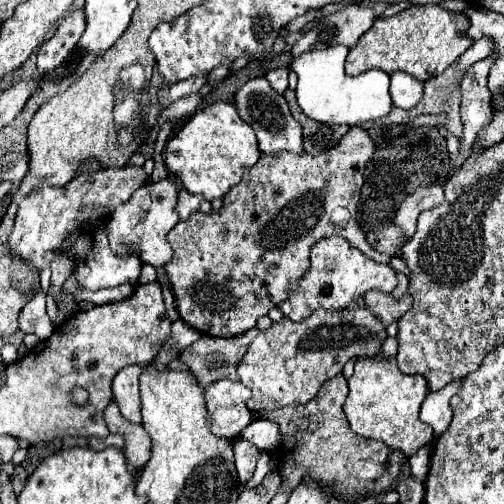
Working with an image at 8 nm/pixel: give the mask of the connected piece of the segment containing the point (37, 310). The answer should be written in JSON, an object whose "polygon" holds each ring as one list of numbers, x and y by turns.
{"polygon":[[38,292,20,314,20,330,26,334,36,334,40,340,48,340,54,326,46,314,46,292]]}

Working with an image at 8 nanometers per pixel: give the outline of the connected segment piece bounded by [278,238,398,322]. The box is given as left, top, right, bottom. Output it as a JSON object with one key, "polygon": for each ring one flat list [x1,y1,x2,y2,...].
{"polygon":[[322,238,320,242,316,242,310,252,310,262,310,272,306,272,306,276,300,280,298,290,290,292,290,298,278,306,284,316,294,322,300,322,318,308,344,310,358,298,362,298,368,290,380,290,390,294,398,284,394,268,374,262,364,252,352,248,344,238]]}

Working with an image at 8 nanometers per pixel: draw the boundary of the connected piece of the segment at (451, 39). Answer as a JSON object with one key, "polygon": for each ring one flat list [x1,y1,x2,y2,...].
{"polygon":[[410,6,396,16,376,18,372,28,358,40,356,48,350,50,346,58,346,74,356,76,370,68,380,68,388,74,402,70,426,82,442,74,460,54,472,46,468,28,470,22,466,14,450,12,442,6]]}

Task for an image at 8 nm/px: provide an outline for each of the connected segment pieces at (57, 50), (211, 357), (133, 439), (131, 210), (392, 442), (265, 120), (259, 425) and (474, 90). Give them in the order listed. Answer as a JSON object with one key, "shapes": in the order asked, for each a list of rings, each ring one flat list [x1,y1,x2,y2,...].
{"shapes":[[[76,10,72,14,68,14,60,26,56,28,54,36,50,40,46,40,40,50,38,50,38,60,36,60,36,68,40,74,52,72,54,68,58,68,62,64,62,60,72,52,72,48,78,44,82,32,86,26,86,16,82,10]],[[252,328,234,338,216,338,202,334,192,348,180,354,180,358,188,364,188,368,194,372,196,380,204,388,222,378,236,382,238,374,228,374,228,366,238,366,238,362,258,334,258,328]],[[114,402,104,410,104,418,112,434,124,436,124,454,130,470,140,470,150,460,150,436,144,426,126,420]],[[164,178,160,182,148,182,142,188,138,188,126,204,114,210,106,226,112,250,114,252,136,250,144,264,150,264,154,268,164,266,172,258,172,248,166,242,166,234,180,220,176,214,176,198,178,198,178,184,172,182,172,178]],[[392,356,360,358,354,366,354,374,348,378,350,394,344,402,344,412,350,428,364,438,382,440,386,446,402,450,406,456,416,454,418,448,432,442,432,428,420,420,420,404,428,390,428,380,420,374,406,376,398,370]],[[266,78,248,80,236,92,236,108,240,112,240,118,246,120,254,128,258,144,260,144,260,152,264,152,264,154,278,154,278,152,284,152,284,150,296,152,296,154,304,152,304,148,302,148,304,136,302,136,300,124,290,114,284,96,278,94,276,90,272,90,272,86,268,84]],[[258,418,252,420,240,434,244,440,248,440,250,444,254,444,258,450,274,450,280,446,280,430,276,428,276,424,272,424,270,420]],[[488,56,472,64,460,82,460,92,462,92,460,116,464,122,464,136,462,136,460,156,452,160,452,172,470,156,470,146,476,140,478,132,492,120,492,94,486,86,486,80,496,58,498,56]]]}

